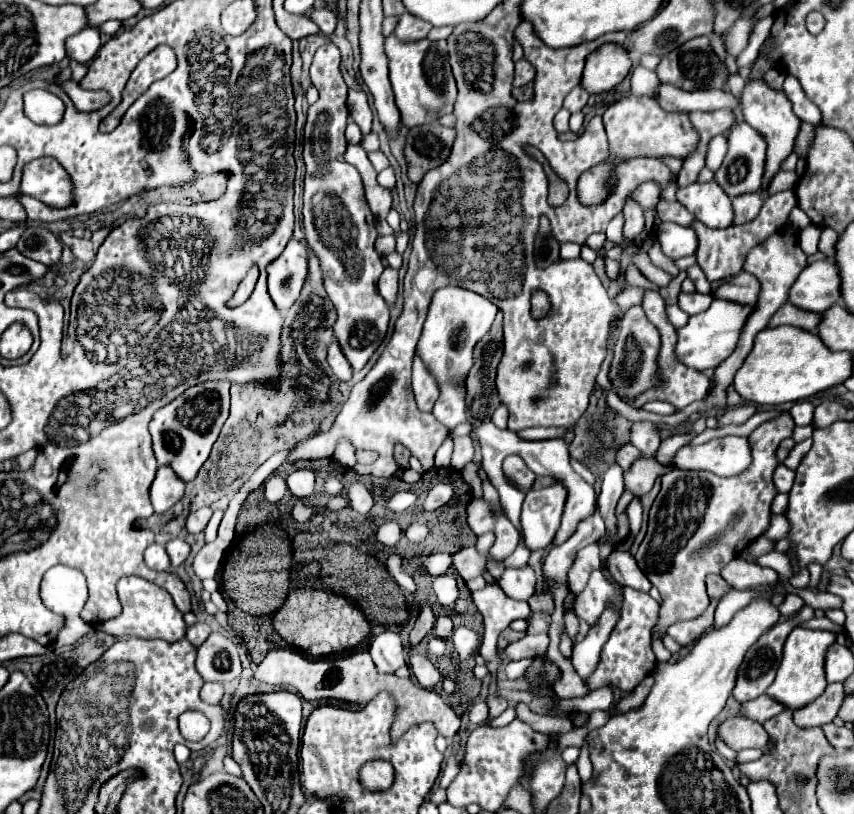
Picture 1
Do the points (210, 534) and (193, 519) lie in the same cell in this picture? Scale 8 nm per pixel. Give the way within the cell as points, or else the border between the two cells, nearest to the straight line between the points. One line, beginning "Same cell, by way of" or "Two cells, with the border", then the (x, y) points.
Two cells, with the border (202, 535), (204, 529), (207, 527), (207, 524), (209, 523), (209, 520), (211, 519), (213, 511)

